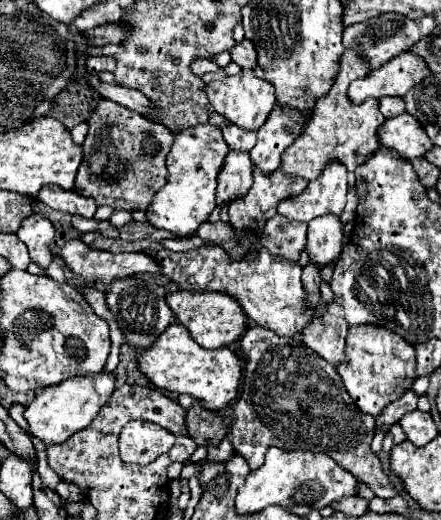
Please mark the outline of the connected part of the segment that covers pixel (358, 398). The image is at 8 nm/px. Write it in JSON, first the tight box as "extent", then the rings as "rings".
{"extent":[337,324,415,416],"rings":[[[373,324],[351,326],[347,332],[347,360],[337,366],[337,372],[343,380],[345,390],[357,404],[357,408],[365,414],[379,416],[381,410],[403,396],[411,384],[415,382],[415,348],[407,344],[395,332],[387,332],[385,328],[375,328]]]}

